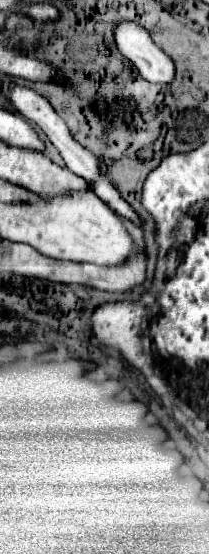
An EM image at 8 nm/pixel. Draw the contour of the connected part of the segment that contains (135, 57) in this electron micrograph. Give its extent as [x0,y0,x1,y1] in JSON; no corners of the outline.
[113,19,173,83]

